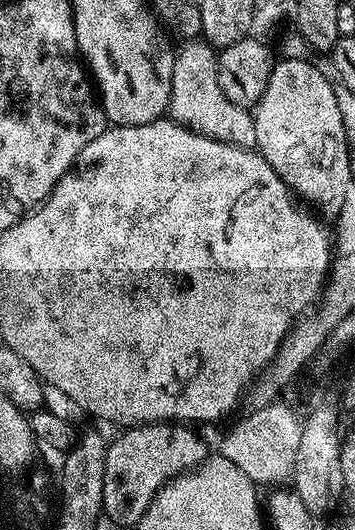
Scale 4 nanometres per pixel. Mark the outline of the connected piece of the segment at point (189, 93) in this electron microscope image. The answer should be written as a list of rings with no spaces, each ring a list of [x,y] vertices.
[[[206,42],[186,44],[189,45],[177,52],[175,56],[171,79],[171,101],[167,103],[170,119],[198,136],[232,144],[238,148],[254,149],[257,142],[255,117],[248,109],[241,108],[225,98],[215,73],[216,49]]]

